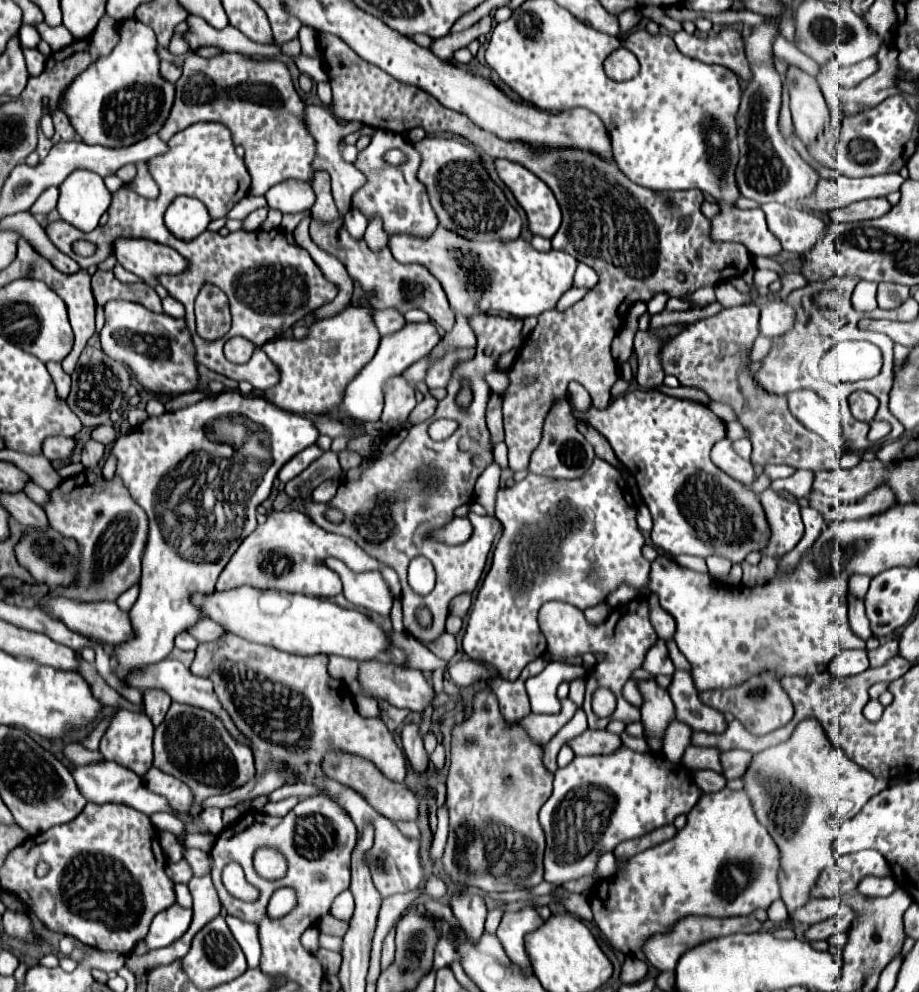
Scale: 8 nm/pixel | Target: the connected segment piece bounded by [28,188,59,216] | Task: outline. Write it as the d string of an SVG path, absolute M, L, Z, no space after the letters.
M48 188L40 194L40 198L36 200L36 204L28 210L32 216L34 214L44 214L44 212L50 212L56 208L56 202L58 202L59 189L58 188Z

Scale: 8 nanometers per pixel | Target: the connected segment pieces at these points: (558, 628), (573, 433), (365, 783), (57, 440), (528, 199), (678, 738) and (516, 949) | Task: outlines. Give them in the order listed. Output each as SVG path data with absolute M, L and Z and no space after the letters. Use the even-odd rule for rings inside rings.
M638 596L632 602L628 602L626 606L620 606L616 610L612 610L612 614L600 626L590 626L584 620L584 614L572 604L566 602L546 602L540 608L538 622L540 622L542 634L548 640L548 652L554 654L554 656L570 658L570 656L582 656L584 652L606 652L606 660L598 662L594 666L592 674L588 674L586 698L584 698L584 706L582 706L586 710L586 714L588 714L588 728L602 728L604 730L608 720L620 720L624 724L640 720L640 710L634 708L632 704L626 704L626 700L622 698L622 686L630 678L632 670L642 666L646 652L658 640L658 636L656 636L656 632L654 632L654 628L650 624L648 600L646 598ZM598 688L608 688L616 696L616 710L614 710L614 714L610 718L598 718L592 712L592 696L594 696L594 692Z
M558 400L558 404L554 404L554 408L546 414L542 440L530 458L530 468L528 468L530 472L542 474L548 478L566 478L566 480L580 478L586 474L586 470L590 468L590 464L594 460L594 450L584 440L584 436L576 430L574 422L576 422L576 418L572 418L572 414L570 414L568 400Z
M332 752L330 756L326 756L326 760L322 760L322 768L326 768L328 778L334 778L340 784L346 784L354 788L356 792L360 792L386 818L394 822L396 820L416 820L416 814L418 814L416 796L402 782L394 782L386 778L382 772L378 772L378 768L374 768L374 764L370 764L368 760L362 760L360 756L342 756L342 754Z
M50 436L46 442L42 442L42 452L48 460L66 460L66 458L70 458L72 448L74 448L72 438Z
M510 160L494 162L500 180L510 188L528 218L528 230L542 238L552 238L560 226L560 206L550 188L524 166Z
M674 720L674 724L670 724L670 728L668 728L668 732L666 732L664 740L662 740L664 756L670 762L678 764L682 754L684 754L684 750L690 746L690 736L692 736L692 730L686 724Z
M524 908L520 912L506 912L496 932L510 960L514 960L526 974L532 972L532 966L524 950L524 936L536 930L542 922L544 920L536 914L534 908Z

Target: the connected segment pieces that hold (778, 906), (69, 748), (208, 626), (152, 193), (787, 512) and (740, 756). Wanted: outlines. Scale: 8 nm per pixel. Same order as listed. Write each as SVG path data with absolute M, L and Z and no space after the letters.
M782 900L772 902L772 906L768 908L768 918L772 922L784 922L784 920L788 920L788 910L786 910L786 906L784 906Z
M77 742L65 743L63 746L63 754L67 757L73 765L85 765L92 762L98 762L103 759L99 750L86 750Z
M200 620L198 624L194 624L194 628L188 628L188 632L200 640L200 642L212 642L212 640L218 640L226 630L220 628L216 622L212 620Z
M136 162L137 175L126 184L128 188L136 191L139 195L146 198L156 199L159 194L159 188L148 172L148 168L144 162Z
M770 488L760 494L760 504L766 512L766 520L770 522L770 540L766 544L766 550L762 550L762 554L780 560L800 542L804 534L800 508L798 504L784 500L778 492Z
M730 750L730 752L722 752L720 754L720 764L722 764L722 776L726 780L734 780L740 778L748 764L752 760L752 754L746 750Z

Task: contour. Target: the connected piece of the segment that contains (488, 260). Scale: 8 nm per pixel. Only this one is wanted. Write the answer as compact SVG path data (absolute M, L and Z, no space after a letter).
M436 228L436 232L426 240L406 234L392 236L390 250L398 262L418 262L426 266L430 274L440 280L448 302L456 312L454 330L430 352L430 356L436 358L440 358L448 348L474 348L476 336L466 320L474 312L508 312L516 318L528 318L552 310L560 296L572 288L576 272L576 260L566 252L538 252L520 238L508 244L470 242L444 228Z

